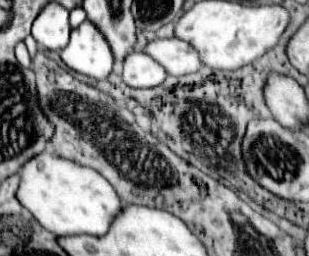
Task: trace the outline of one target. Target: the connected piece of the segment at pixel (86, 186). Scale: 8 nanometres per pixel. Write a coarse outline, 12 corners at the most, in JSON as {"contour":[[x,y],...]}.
{"contour":[[41,152],[17,200],[57,236],[109,230],[123,208],[87,166]]}

